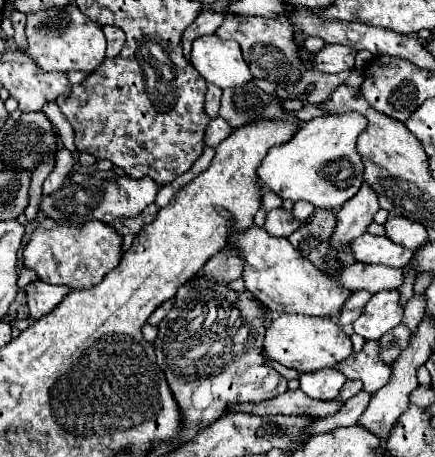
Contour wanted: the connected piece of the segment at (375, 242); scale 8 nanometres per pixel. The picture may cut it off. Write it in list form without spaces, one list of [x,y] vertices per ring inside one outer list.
[[[368,233],[352,241],[352,251],[356,261],[382,263],[390,267],[406,267],[408,261],[414,257],[414,251],[392,243],[388,237],[376,237]]]

